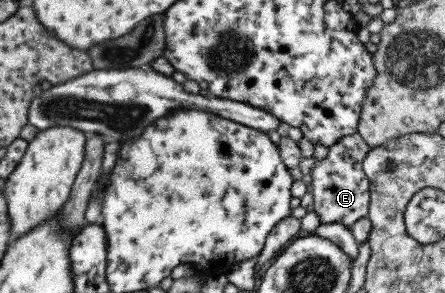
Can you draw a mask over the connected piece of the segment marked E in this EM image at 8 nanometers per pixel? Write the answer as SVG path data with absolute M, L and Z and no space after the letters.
M350 134L327 148L326 156L315 161L310 171L313 211L319 217L320 224L338 222L350 227L358 218L368 216L368 202L370 199L368 178L362 171L362 160L371 147L359 136Z

